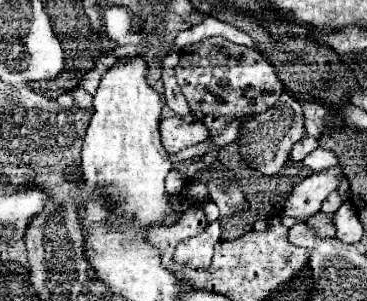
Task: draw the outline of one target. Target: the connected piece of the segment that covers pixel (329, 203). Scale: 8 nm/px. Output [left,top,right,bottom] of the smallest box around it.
[321,190,343,213]

